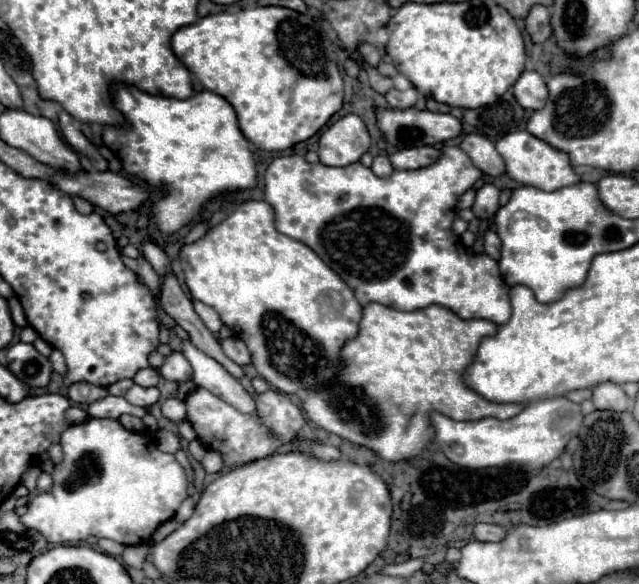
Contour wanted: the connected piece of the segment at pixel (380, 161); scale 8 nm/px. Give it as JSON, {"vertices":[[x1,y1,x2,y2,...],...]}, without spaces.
{"vertices":[[378,155,378,157,374,157,372,171,374,171,378,177,388,177,388,175,394,171,394,169,392,169,392,165,390,165,388,155]]}

